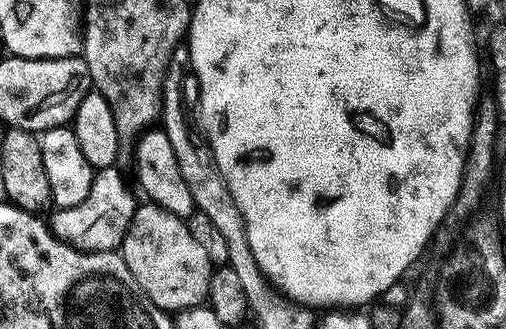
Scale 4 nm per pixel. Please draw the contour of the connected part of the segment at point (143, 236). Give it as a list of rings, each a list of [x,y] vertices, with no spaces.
[[[154,204],[136,205],[135,215],[123,237],[121,253],[139,290],[162,310],[178,312],[207,302],[213,263],[182,218]]]

